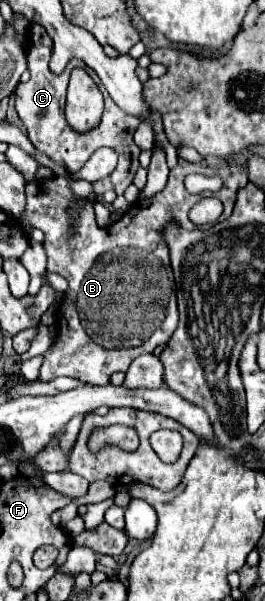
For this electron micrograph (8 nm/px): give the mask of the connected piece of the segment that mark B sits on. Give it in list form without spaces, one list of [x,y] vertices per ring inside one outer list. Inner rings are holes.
[[[99,148],[89,160],[87,160],[87,164],[79,170],[79,172],[75,172],[75,174],[69,174],[69,176],[53,176],[53,178],[47,178],[47,180],[33,180],[33,182],[29,182],[27,184],[27,208],[25,208],[25,214],[27,214],[27,222],[31,224],[31,226],[35,226],[35,228],[39,228],[39,230],[43,230],[45,232],[45,250],[47,250],[47,270],[49,272],[57,272],[57,274],[61,274],[67,282],[69,282],[69,288],[67,288],[67,292],[63,294],[63,300],[61,300],[61,304],[57,306],[57,322],[55,322],[55,330],[57,330],[57,336],[55,336],[55,342],[53,342],[53,346],[43,354],[43,366],[41,366],[41,376],[39,376],[39,380],[45,380],[45,382],[49,382],[49,380],[53,380],[53,378],[57,378],[57,376],[69,376],[69,378],[75,378],[75,380],[79,380],[79,382],[87,382],[87,384],[107,384],[109,382],[109,376],[113,374],[113,372],[127,372],[127,368],[129,368],[129,364],[135,360],[135,356],[139,356],[139,354],[149,354],[149,352],[153,352],[159,344],[167,344],[169,342],[169,338],[173,336],[173,332],[175,332],[175,328],[177,328],[177,320],[179,320],[179,314],[177,314],[177,298],[175,298],[175,278],[173,278],[173,270],[171,270],[171,260],[169,260],[169,252],[167,252],[167,244],[165,244],[165,240],[163,240],[163,228],[165,228],[165,224],[169,224],[169,222],[175,222],[175,224],[179,224],[181,228],[185,228],[185,230],[197,230],[199,226],[195,226],[193,222],[189,222],[187,220],[187,212],[189,212],[189,208],[191,208],[191,204],[195,204],[201,196],[205,196],[205,194],[197,194],[197,196],[193,196],[193,194],[189,194],[187,190],[185,190],[185,186],[183,186],[183,180],[185,180],[185,176],[187,174],[191,174],[191,172],[197,172],[197,174],[207,174],[207,176],[221,176],[223,178],[223,188],[219,190],[219,192],[215,192],[215,194],[209,194],[209,196],[215,196],[215,198],[219,198],[221,202],[223,202],[223,206],[225,206],[225,210],[223,210],[223,214],[221,214],[221,218],[229,218],[231,216],[231,212],[233,212],[233,206],[235,206],[235,198],[237,198],[237,192],[241,190],[241,188],[245,188],[247,186],[247,182],[249,182],[249,178],[247,178],[247,170],[243,170],[241,166],[221,166],[221,168],[209,168],[209,166],[205,166],[205,164],[189,164],[189,162],[185,162],[185,164],[177,164],[173,170],[171,170],[171,174],[169,174],[169,182],[167,182],[167,186],[165,186],[165,190],[163,192],[159,192],[153,200],[139,200],[139,202],[135,202],[125,214],[123,214],[123,218],[119,218],[119,222],[115,222],[115,224],[111,224],[111,226],[107,226],[107,228],[99,228],[97,226],[97,222],[95,222],[95,212],[93,212],[93,202],[91,200],[87,200],[87,198],[79,198],[79,196],[75,196],[73,194],[73,190],[71,190],[71,180],[86,180],[86,181],[97,181],[101,178],[104,178],[108,174],[110,174],[116,167],[118,162],[118,155],[115,150],[111,150],[111,148]],[[75,202],[79,202],[81,204],[81,208],[79,208],[79,218],[71,218],[71,210],[73,210],[73,206],[75,206]]]

